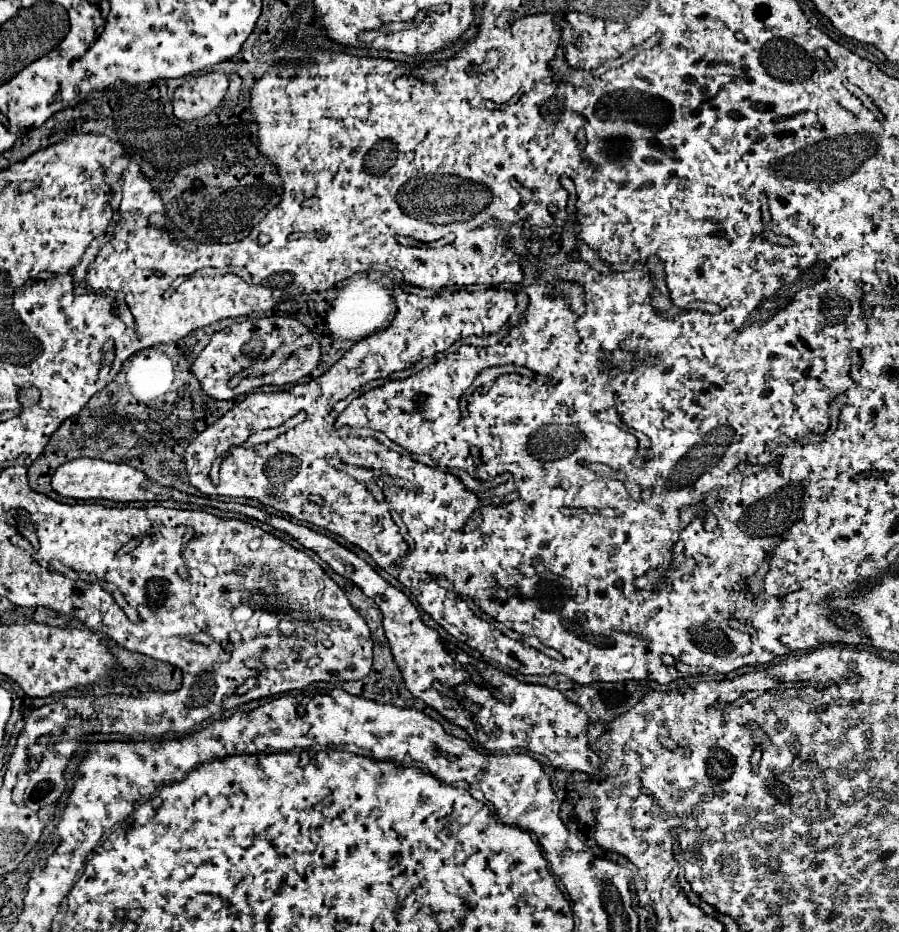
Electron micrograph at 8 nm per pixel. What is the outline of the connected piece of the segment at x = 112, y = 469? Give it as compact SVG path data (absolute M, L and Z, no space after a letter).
M76 458L62 464L52 476L52 488L66 498L78 500L112 500L112 502L146 502L146 500L176 500L182 502L182 492L164 488L152 482L144 472L116 462L104 462L96 458Z

